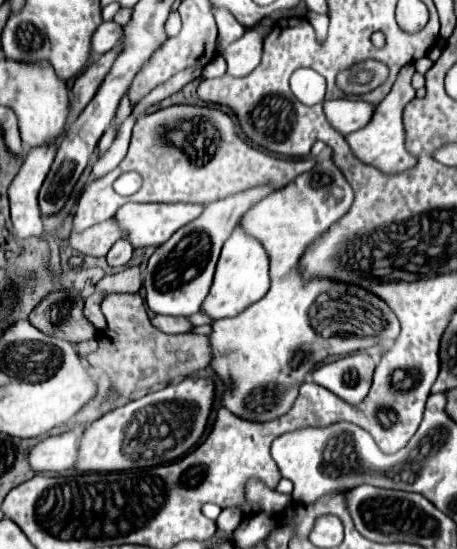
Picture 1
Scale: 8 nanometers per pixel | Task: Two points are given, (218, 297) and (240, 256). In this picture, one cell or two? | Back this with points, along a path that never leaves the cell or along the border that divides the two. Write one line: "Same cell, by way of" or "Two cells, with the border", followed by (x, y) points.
Same cell, by way of (222, 291)

